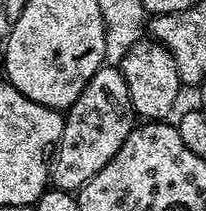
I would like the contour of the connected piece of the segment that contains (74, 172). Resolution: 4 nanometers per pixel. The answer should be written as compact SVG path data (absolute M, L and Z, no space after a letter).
M105 64L66 110L60 144L54 150L54 160L50 165L51 188L75 194L87 181L94 179L94 175L114 159L114 155L118 155L133 128L134 114L130 93L126 91L126 79L115 64Z

